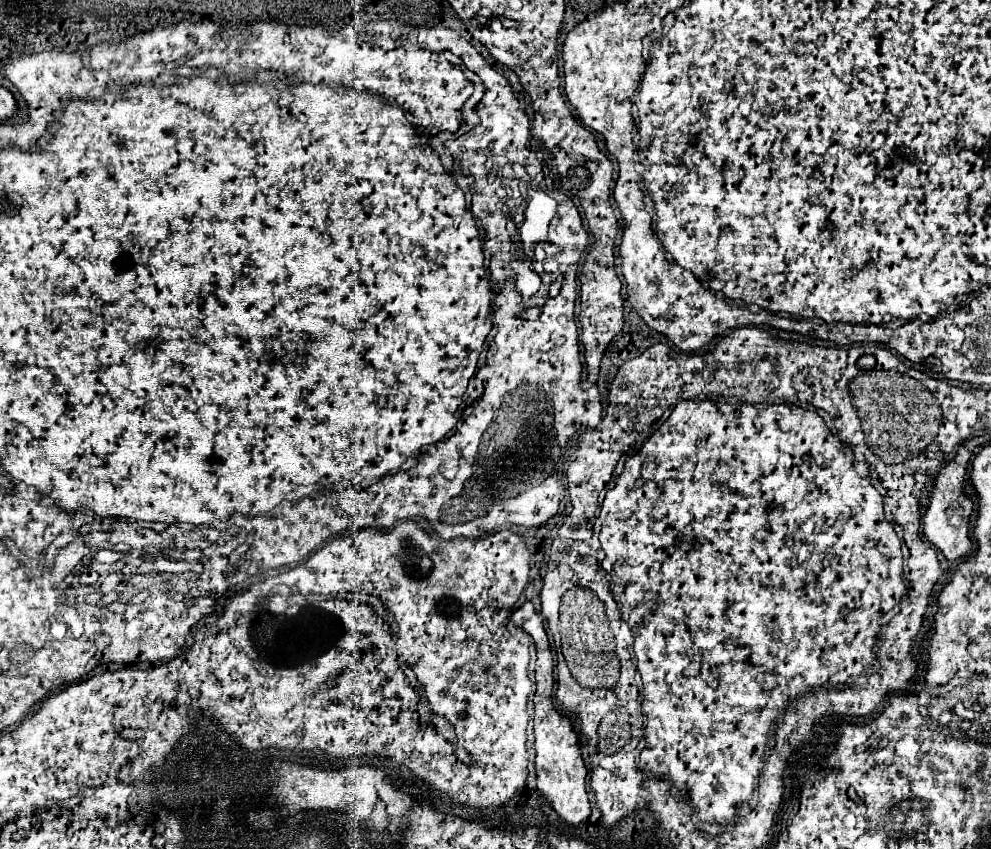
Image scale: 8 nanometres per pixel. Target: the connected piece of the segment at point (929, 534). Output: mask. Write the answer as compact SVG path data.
M952 461L946 464L940 471L935 481L935 491L929 501L929 509L925 513L923 521L923 533L929 541L935 543L937 549L949 559L949 561L963 561L973 553L973 541L969 537L969 517L974 508L973 502L965 495L965 481L967 465L957 464Z

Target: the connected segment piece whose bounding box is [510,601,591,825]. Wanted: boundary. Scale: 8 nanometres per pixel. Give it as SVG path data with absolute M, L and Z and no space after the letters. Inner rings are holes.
M526 601L520 608L513 611L511 622L523 631L527 631L537 647L537 667L535 667L535 679L537 679L537 691L533 697L535 703L535 771L537 771L537 789L547 797L547 801L557 811L559 819L569 825L581 825L591 815L591 805L585 789L585 777L587 771L583 767L581 751L577 733L573 731L573 725L567 717L559 715L555 711L551 691L553 691L553 655L549 649L547 633L543 627L543 618L535 610L531 601ZM519 617L519 619L517 619Z

